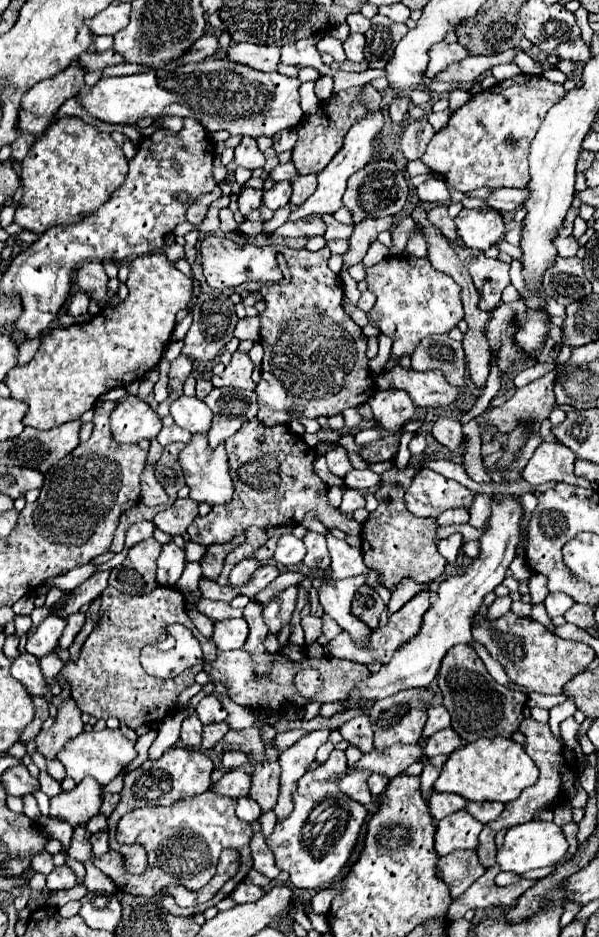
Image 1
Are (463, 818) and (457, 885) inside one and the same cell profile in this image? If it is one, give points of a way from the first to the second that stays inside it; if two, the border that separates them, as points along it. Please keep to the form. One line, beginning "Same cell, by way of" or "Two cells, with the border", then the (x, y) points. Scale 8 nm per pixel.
Two cells, with the border (440, 857), (447, 856), (451, 854), (451, 852), (457, 851), (458, 849), (476, 850)

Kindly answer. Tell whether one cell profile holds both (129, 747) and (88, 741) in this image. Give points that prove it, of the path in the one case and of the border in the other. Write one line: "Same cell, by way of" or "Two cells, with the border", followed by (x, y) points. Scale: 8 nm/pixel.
Same cell, by way of (108, 752)

